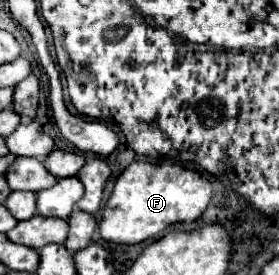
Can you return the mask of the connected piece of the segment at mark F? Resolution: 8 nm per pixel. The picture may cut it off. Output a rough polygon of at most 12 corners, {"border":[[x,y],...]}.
{"border":[[134,161],[104,207],[104,241],[134,245],[212,199],[196,169]]}

